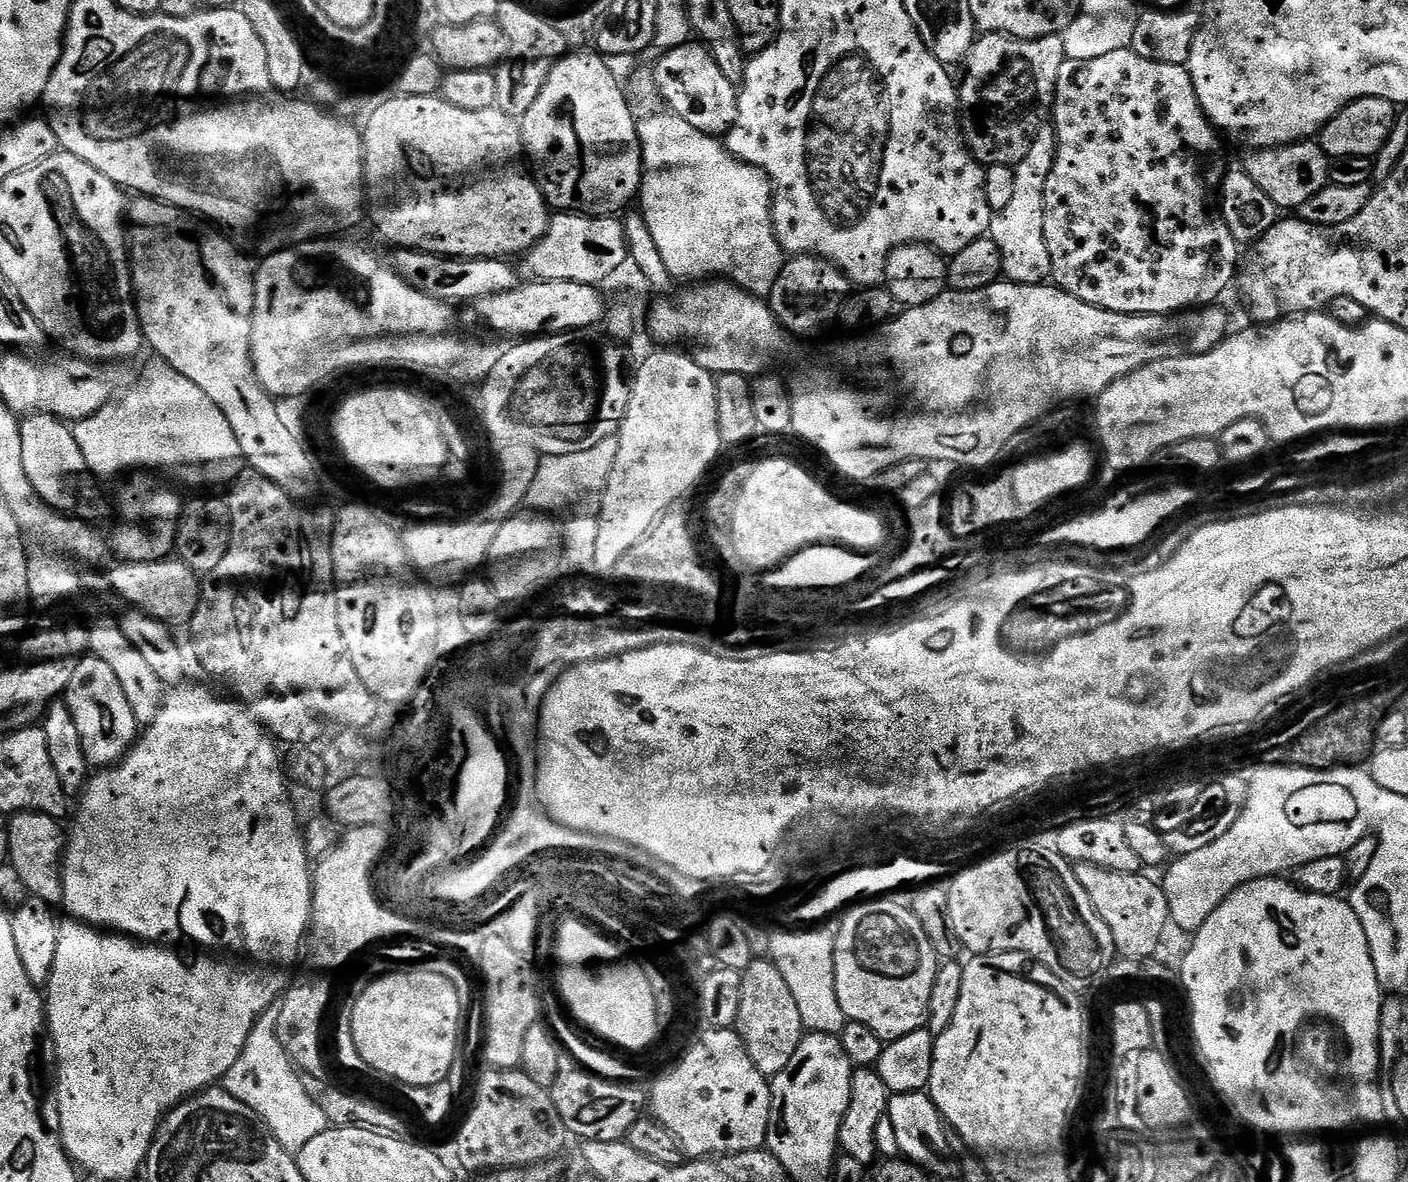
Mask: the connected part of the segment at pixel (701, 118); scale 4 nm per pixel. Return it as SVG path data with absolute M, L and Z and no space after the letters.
M689 42L659 58L654 67L654 79L659 99L668 103L665 104L667 111L678 118L686 118L686 122L690 122L694 130L702 130L702 134L727 137L738 118L738 88L722 74L708 48L700 42Z

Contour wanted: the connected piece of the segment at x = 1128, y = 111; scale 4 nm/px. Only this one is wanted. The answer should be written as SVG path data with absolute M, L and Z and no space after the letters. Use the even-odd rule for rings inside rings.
M1131 48L1114 50L1114 54L1105 54L1104 57L1093 60L1065 59L1062 70L1058 70L1056 102L1051 119L1056 129L1056 157L1054 170L1050 170L1050 178L1046 178L1046 202L1044 203L1046 250L1050 250L1052 267L1051 283L1090 306L1098 306L1111 312L1121 312L1131 316L1153 316L1154 314L1169 316L1171 312L1215 305L1219 301L1216 299L1227 290L1228 283L1231 280L1233 283L1237 279L1238 265L1242 260L1242 248L1236 243L1234 234L1230 234L1230 226L1226 226L1218 207L1220 180L1226 171L1224 152L1220 149L1222 136L1206 118L1198 102L1198 94L1194 94L1194 82L1190 78L1187 67L1183 64L1167 64L1142 58L1142 54L1133 52Z

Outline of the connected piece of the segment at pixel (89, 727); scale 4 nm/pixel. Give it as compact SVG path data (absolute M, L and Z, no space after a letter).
M91 654L81 655L77 660L80 661L70 668L66 703L70 714L74 714L74 726L78 726L78 738L82 738L82 750L89 765L99 770L117 764L128 753L136 742L138 721L134 710L130 710L130 702L126 702L126 694L122 694L114 670L102 658Z

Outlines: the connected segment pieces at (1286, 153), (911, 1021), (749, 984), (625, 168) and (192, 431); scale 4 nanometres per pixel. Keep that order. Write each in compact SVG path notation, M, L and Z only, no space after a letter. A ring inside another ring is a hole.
M1315 139L1299 140L1286 146L1273 148L1257 148L1243 153L1242 171L1250 174L1250 178L1276 204L1277 209L1292 208L1298 210L1302 202L1318 194L1328 185L1329 157Z
M868 898L853 903L843 913L840 928L835 929L834 998L841 1017L870 1026L885 1042L927 1025L926 982L937 959L911 907L892 899L896 898Z
M753 951L749 962L738 971L738 1006L734 1006L731 1028L736 1031L750 1062L760 1072L771 1074L786 1062L790 1050L802 1035L798 1006L786 987L786 978L778 962L763 951Z
M595 50L569 51L550 70L546 86L542 86L534 106L519 117L523 155L532 159L534 179L553 209L581 214L616 214L619 208L637 199L644 173L640 135L636 129L638 116L632 113L629 97L626 92L624 97L608 64L611 63Z
M152 358L145 366L137 384L129 383L90 418L75 421L74 431L78 450L82 450L89 469L97 477L112 476L115 472L136 468L132 470L169 472L188 484L223 485L241 471L244 459L238 438L234 438L234 430L230 430L230 422L226 422L226 414L222 414L222 410L218 410L218 406L214 406L214 402L210 402L210 398L206 398L206 394L194 386L194 382L190 382L190 378L182 378L174 366L159 358Z

